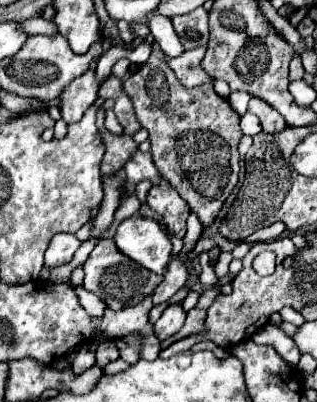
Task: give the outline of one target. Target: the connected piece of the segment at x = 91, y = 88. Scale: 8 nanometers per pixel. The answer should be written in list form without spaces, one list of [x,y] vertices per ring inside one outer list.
[[[93,61],[91,71],[83,73],[83,77],[77,77],[75,81],[71,81],[71,85],[67,85],[67,91],[63,91],[59,95],[59,111],[67,123],[80,121],[85,111],[97,99],[99,85],[105,79],[99,81],[95,77],[95,67],[97,67],[97,61]]]

